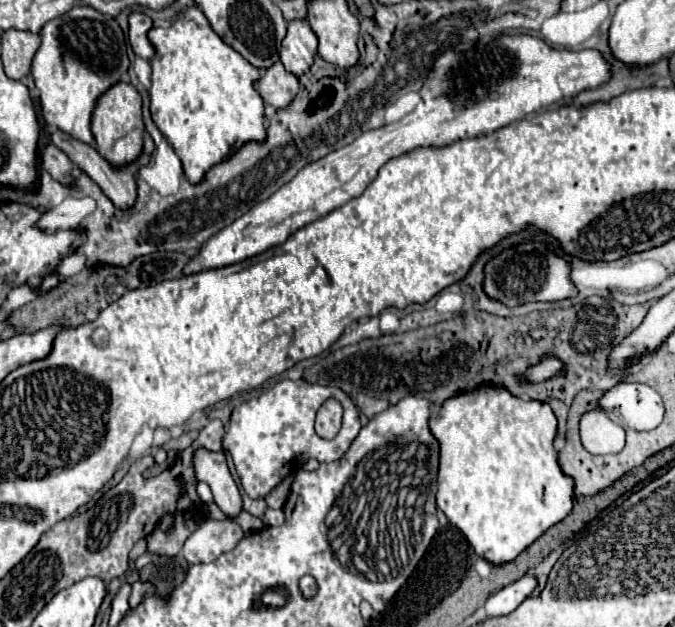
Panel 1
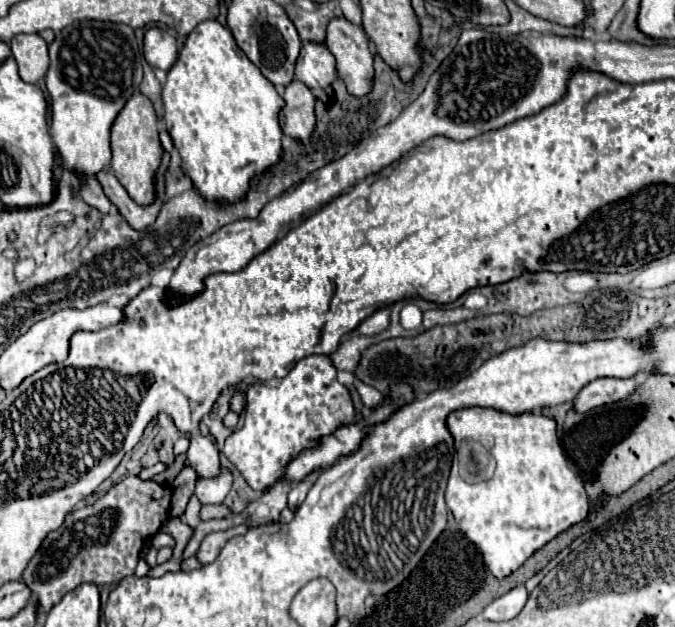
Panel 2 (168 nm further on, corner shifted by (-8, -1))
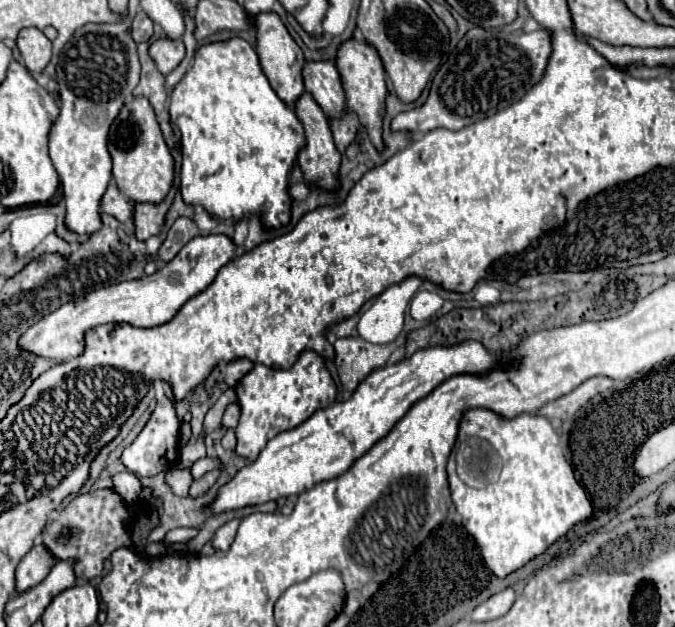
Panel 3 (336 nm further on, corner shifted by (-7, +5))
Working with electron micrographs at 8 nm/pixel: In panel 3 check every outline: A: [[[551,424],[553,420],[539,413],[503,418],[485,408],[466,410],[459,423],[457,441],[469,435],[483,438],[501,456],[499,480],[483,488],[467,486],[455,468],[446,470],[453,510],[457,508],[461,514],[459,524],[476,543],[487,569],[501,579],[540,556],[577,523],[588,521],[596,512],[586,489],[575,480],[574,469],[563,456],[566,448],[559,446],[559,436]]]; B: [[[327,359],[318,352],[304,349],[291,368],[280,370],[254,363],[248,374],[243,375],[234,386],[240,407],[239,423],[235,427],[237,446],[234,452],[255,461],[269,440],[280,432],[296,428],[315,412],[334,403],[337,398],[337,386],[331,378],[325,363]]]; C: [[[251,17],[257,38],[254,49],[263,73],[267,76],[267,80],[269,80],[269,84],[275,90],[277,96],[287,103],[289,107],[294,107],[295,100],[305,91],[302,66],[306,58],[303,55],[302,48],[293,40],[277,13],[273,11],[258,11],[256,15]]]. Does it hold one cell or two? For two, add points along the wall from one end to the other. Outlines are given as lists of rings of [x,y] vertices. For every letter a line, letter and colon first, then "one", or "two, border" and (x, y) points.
A: one
B: one
C: one

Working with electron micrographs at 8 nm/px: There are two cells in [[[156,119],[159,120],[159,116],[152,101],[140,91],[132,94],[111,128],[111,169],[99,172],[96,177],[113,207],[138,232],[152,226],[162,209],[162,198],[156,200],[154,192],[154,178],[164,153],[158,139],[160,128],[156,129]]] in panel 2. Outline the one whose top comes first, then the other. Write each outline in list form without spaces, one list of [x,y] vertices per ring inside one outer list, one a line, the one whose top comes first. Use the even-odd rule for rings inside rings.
[[[138,91],[130,96],[111,128],[110,171],[124,186],[130,198],[140,206],[149,206],[156,200],[154,178],[164,153],[158,139],[160,128],[158,126],[156,129],[156,119],[159,120],[159,116],[152,101]]]
[[[110,170],[99,172],[96,178],[108,199],[112,201],[113,207],[120,212],[132,229],[142,232],[157,220],[158,213],[162,209],[162,198],[158,198],[149,206],[140,206],[130,198],[124,186]]]

